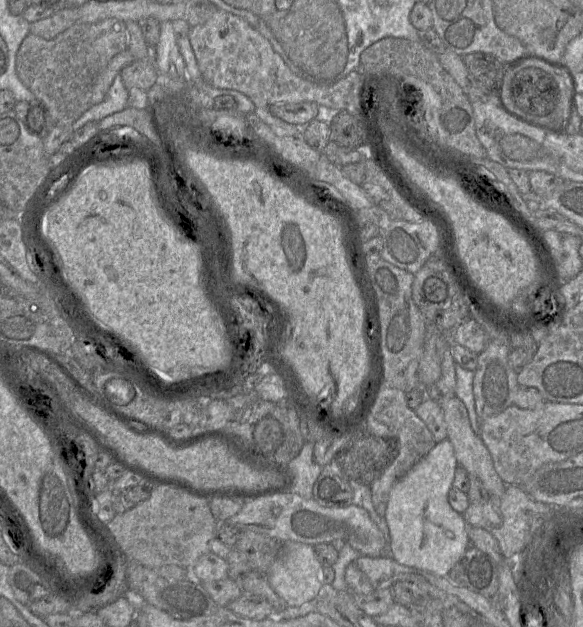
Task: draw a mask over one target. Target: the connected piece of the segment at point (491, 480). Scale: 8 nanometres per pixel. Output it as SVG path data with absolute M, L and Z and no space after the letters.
M457 397L441 399L437 401L444 414L444 421L447 429L447 439L452 443L458 465L465 469L468 474L476 476L484 485L490 496L501 496L507 485L497 474L492 457L483 440L471 427L467 409L464 403Z

